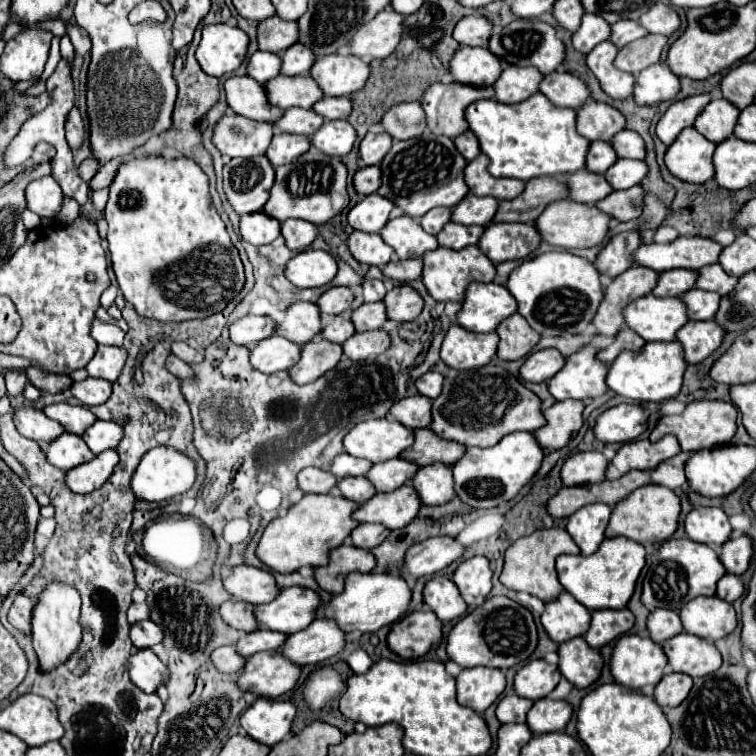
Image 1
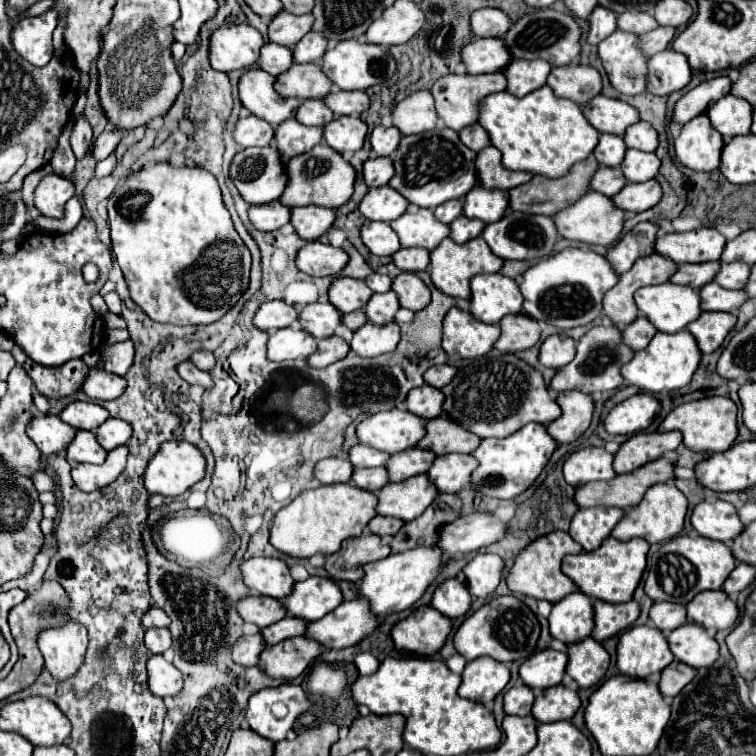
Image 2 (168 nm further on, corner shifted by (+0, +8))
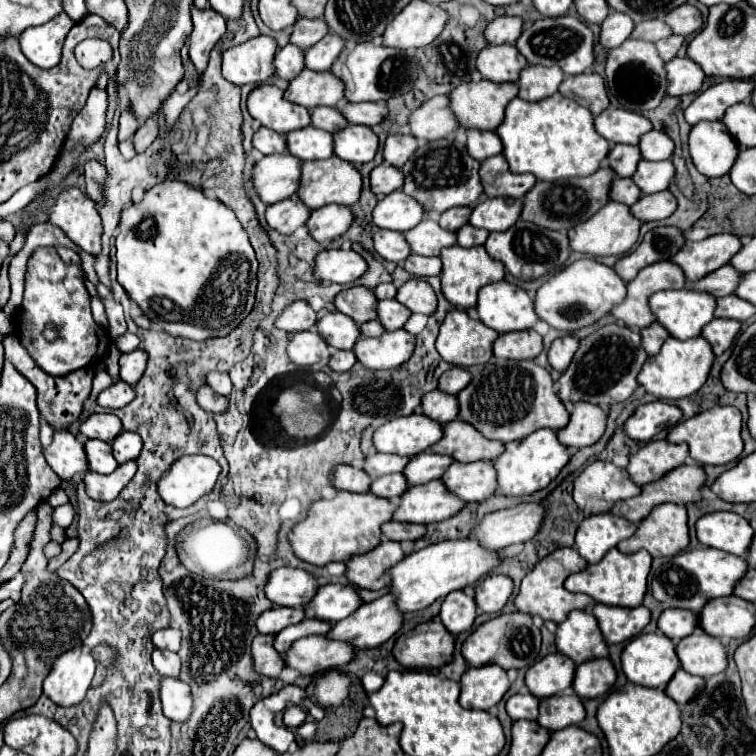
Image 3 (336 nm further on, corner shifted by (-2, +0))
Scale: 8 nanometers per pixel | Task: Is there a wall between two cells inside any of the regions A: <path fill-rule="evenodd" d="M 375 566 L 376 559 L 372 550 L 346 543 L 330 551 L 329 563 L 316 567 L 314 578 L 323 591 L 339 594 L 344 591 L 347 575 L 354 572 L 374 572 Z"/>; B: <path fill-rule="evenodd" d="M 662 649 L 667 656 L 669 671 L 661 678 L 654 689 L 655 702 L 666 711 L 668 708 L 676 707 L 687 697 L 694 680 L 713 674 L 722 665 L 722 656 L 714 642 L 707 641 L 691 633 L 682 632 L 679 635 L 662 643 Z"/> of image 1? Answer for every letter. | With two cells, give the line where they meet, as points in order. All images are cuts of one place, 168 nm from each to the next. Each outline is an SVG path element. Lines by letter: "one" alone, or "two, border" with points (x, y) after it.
A: one
B: two, border (669, 671), (685, 672), (693, 680)

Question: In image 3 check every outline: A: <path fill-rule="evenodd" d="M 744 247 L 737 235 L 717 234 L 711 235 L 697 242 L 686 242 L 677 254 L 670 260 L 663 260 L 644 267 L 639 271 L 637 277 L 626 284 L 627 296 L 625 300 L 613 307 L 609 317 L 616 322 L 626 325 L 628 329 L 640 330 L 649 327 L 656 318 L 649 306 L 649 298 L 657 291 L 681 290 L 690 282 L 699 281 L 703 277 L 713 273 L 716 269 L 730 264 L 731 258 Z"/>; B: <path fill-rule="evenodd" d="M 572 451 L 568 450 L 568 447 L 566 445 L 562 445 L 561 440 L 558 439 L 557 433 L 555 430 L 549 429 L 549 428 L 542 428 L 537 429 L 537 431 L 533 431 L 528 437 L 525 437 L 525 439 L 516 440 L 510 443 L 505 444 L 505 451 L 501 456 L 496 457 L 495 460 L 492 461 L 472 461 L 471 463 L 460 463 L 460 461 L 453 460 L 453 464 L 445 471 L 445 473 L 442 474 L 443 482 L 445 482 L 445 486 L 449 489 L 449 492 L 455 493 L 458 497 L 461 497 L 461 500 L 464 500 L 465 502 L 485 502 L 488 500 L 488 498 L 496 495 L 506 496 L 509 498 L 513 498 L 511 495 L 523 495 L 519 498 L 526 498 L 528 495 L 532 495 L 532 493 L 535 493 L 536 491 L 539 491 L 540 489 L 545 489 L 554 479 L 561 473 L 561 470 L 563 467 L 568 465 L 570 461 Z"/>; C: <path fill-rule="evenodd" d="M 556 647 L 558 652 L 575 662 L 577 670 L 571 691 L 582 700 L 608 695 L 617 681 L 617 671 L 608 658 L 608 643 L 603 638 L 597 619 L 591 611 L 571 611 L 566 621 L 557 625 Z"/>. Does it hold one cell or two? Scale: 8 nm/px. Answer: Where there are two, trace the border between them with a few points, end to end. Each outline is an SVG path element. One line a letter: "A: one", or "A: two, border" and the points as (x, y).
A: two, border (669, 260), (672, 260), (682, 270), (687, 283)
B: two, border (493, 462), (492, 465), (496, 470), (497, 494)
C: two, border (607, 657), (590, 658), (578, 665)

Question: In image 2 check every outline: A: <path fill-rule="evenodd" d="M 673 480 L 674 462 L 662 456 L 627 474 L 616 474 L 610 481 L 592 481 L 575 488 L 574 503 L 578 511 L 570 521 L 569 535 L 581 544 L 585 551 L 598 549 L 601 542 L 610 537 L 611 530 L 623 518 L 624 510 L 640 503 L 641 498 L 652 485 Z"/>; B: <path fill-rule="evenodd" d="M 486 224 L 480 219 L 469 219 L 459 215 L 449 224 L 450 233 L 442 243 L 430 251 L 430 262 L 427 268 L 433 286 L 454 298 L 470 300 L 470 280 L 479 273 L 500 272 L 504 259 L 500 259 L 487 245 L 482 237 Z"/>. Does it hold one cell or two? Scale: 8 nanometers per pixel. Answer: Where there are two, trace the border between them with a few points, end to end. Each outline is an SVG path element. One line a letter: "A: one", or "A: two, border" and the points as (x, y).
A: two, border (578, 508), (613, 505), (624, 509)
B: two, border (448, 236), (457, 243), (465, 242), (479, 235), (481, 236)

